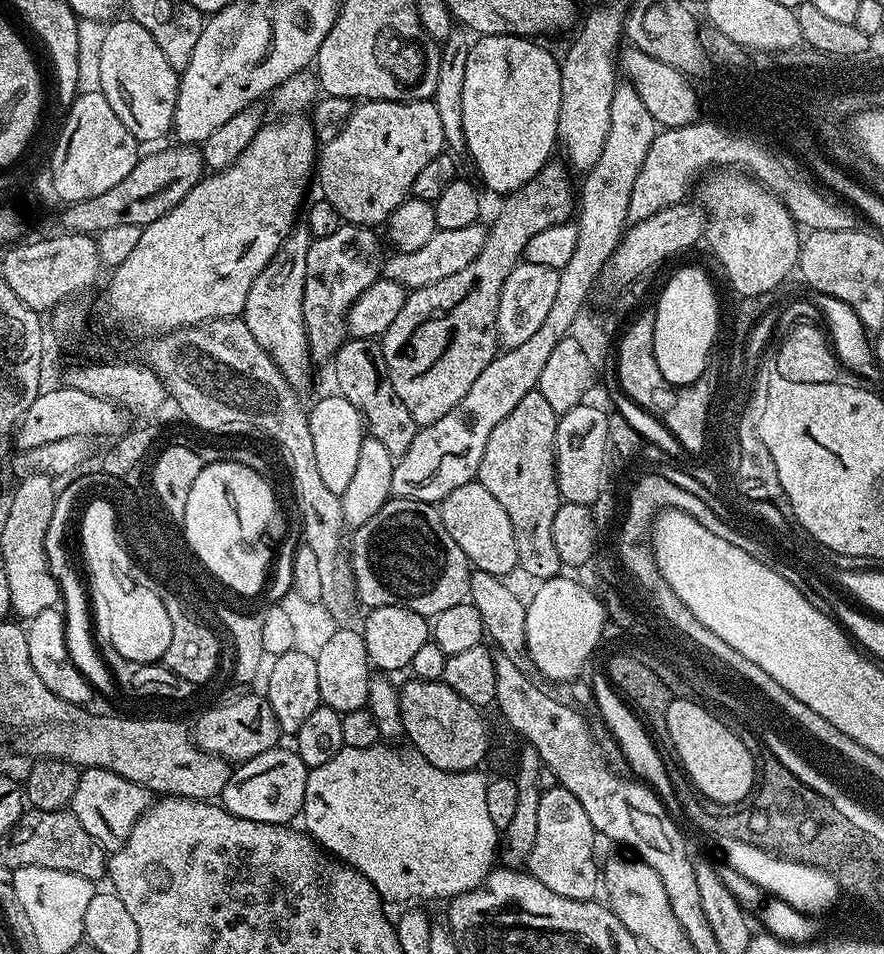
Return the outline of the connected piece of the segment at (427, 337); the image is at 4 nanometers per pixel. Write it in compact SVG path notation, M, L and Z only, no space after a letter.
M549 162L533 180L526 182L526 186L522 186L505 199L508 201L501 206L500 213L496 216L496 221L490 224L486 242L482 246L482 250L478 252L478 258L474 258L474 262L470 262L470 266L466 266L463 270L458 270L458 274L450 274L450 278L442 278L442 282L434 282L434 286L422 286L421 288L411 289L405 295L402 311L396 315L394 322L390 322L390 326L384 331L382 347L384 357L386 358L388 377L394 386L394 394L398 394L398 398L402 398L402 406L406 406L406 410L410 410L410 418L414 418L416 425L433 424L434 422L438 422L438 418L442 418L442 414L454 410L454 406L458 406L458 402L462 402L462 398L466 398L466 393L470 391L470 386L474 386L475 380L478 379L478 374L482 374L482 370L486 370L486 366L490 366L490 362L498 354L498 337L496 334L498 302L502 294L502 286L506 282L506 278L510 278L510 270L514 270L516 265L521 263L524 251L526 250L526 242L530 242L530 238L534 238L534 234L538 234L540 231L546 230L555 224L565 223L571 217L568 216L571 212L573 215L574 184L572 188L572 180L568 177L569 169L563 163L561 163L562 165L556 163Z

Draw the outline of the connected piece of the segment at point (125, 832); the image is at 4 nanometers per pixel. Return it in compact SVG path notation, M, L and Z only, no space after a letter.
M85 768L78 778L78 790L74 790L70 811L105 850L115 850L122 847L126 838L130 838L130 830L134 830L149 803L148 789L105 768Z

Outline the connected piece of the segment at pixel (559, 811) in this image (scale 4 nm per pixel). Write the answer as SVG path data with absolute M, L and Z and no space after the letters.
M562 787L545 788L540 793L540 801L538 802L538 830L534 837L534 850L530 854L526 865L526 871L528 875L538 878L538 882L542 882L542 886L546 886L546 890L554 890L554 894L562 894L562 898L574 898L575 900L596 900L598 894L596 891L601 891L602 888L602 876L592 865L592 855L596 852L596 840L598 841L598 833L596 828L590 822L590 817L586 815L586 810L582 806L582 802L578 802L578 798L574 798L574 794L570 794L570 790L566 790Z

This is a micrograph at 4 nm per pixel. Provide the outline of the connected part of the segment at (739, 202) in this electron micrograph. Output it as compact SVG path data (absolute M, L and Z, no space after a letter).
M743 170L713 171L711 174L705 175L703 179L699 181L698 193L699 192L700 197L698 197L698 203L706 213L706 244L709 244L709 246L712 247L712 249L710 249L711 255L716 256L718 262L720 262L724 267L724 276L726 277L726 280L729 280L729 282L732 283L732 288L736 291L735 295L737 297L744 297L775 293L775 288L778 287L779 284L791 274L791 272L793 275L794 269L797 267L800 259L802 232L797 225L796 219L790 214L790 210L786 210L784 203L780 201L779 198L777 198L772 192L769 192L761 181L752 179L752 177Z

